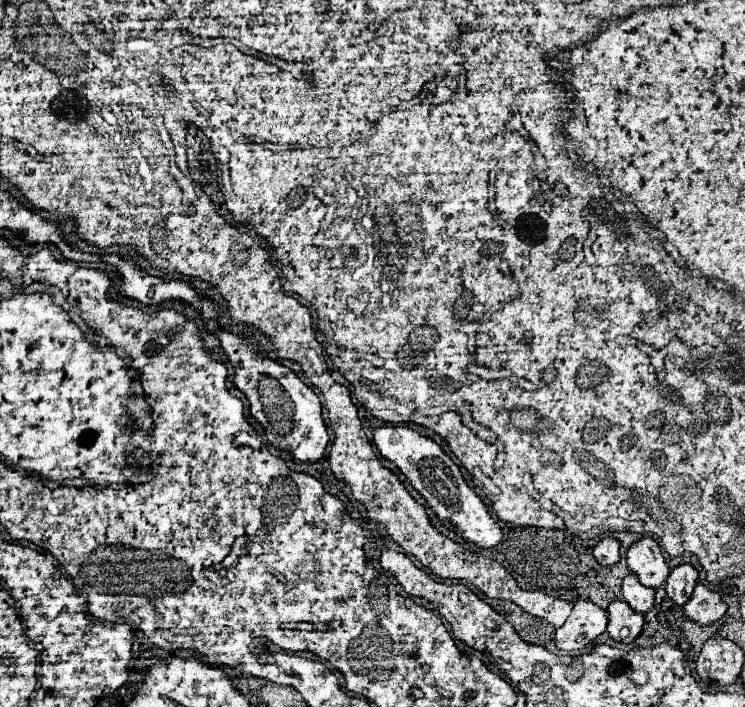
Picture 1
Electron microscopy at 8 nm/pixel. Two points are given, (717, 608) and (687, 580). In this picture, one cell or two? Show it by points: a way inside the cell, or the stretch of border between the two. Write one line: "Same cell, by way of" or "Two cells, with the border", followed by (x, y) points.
Two cells, with the border (681, 608), (691, 599), (691, 596), (694, 594), (694, 589), (697, 587), (697, 584), (699, 582)

